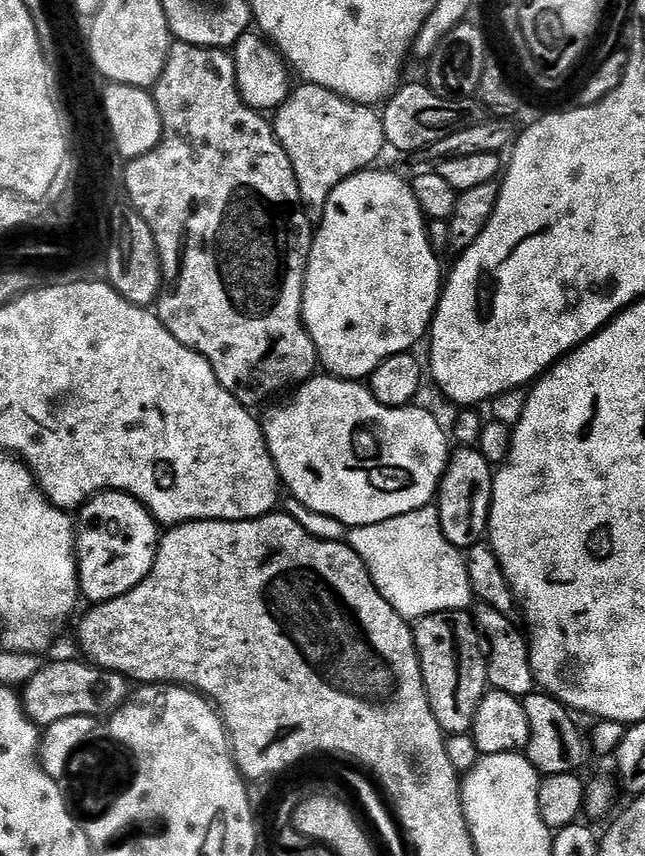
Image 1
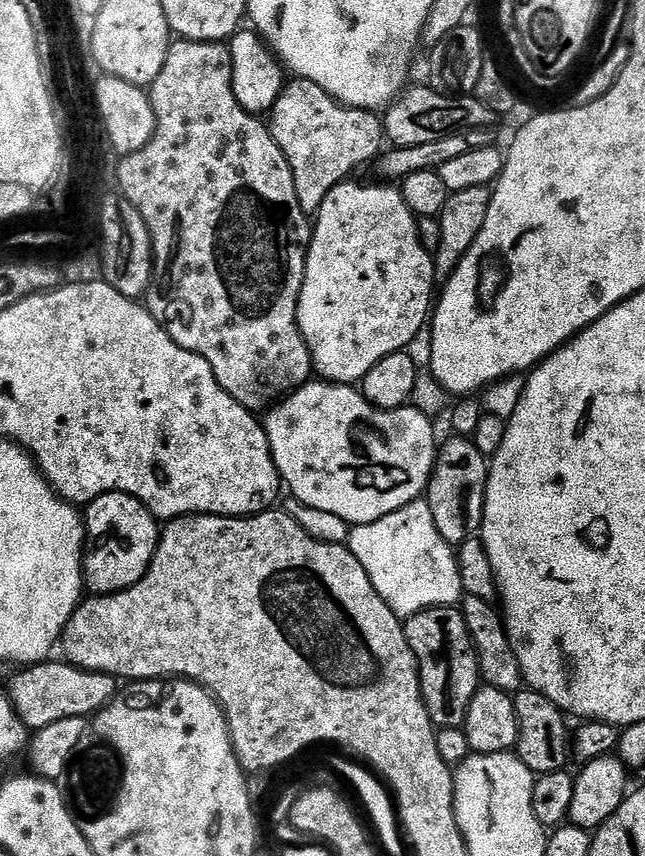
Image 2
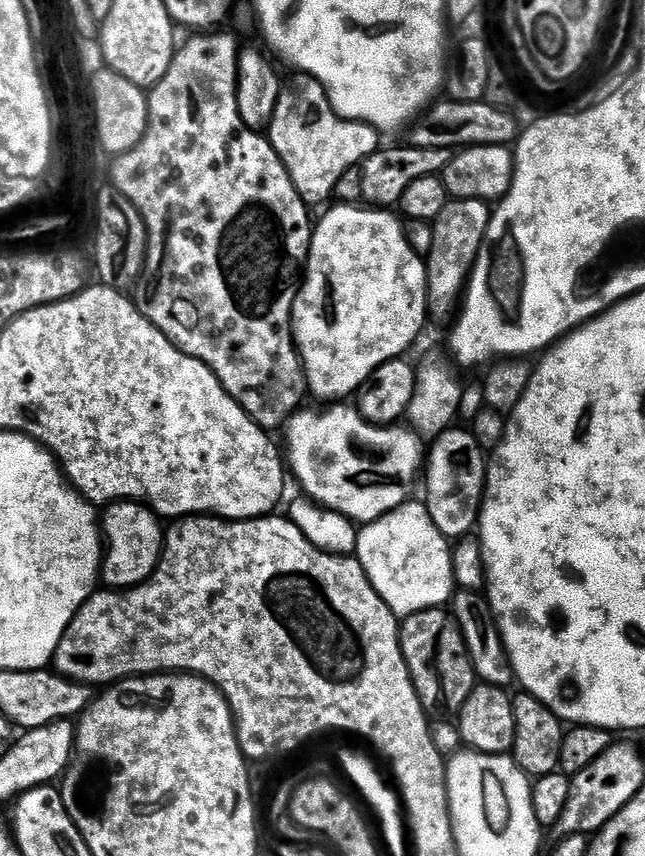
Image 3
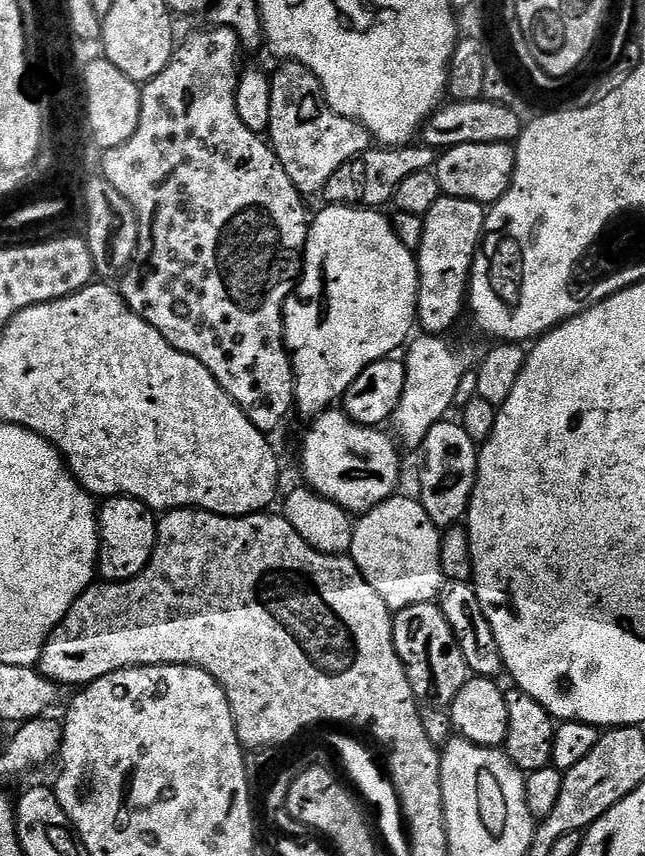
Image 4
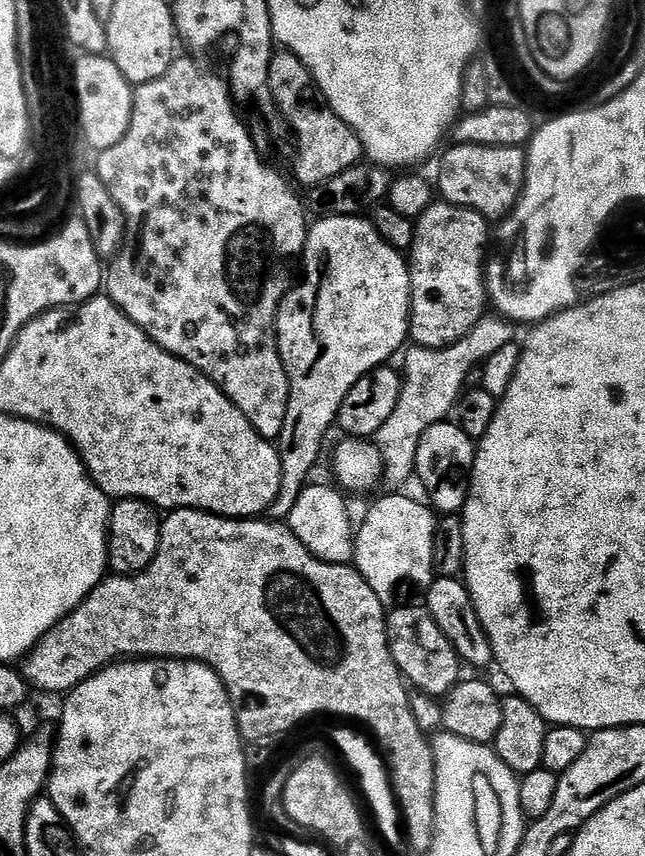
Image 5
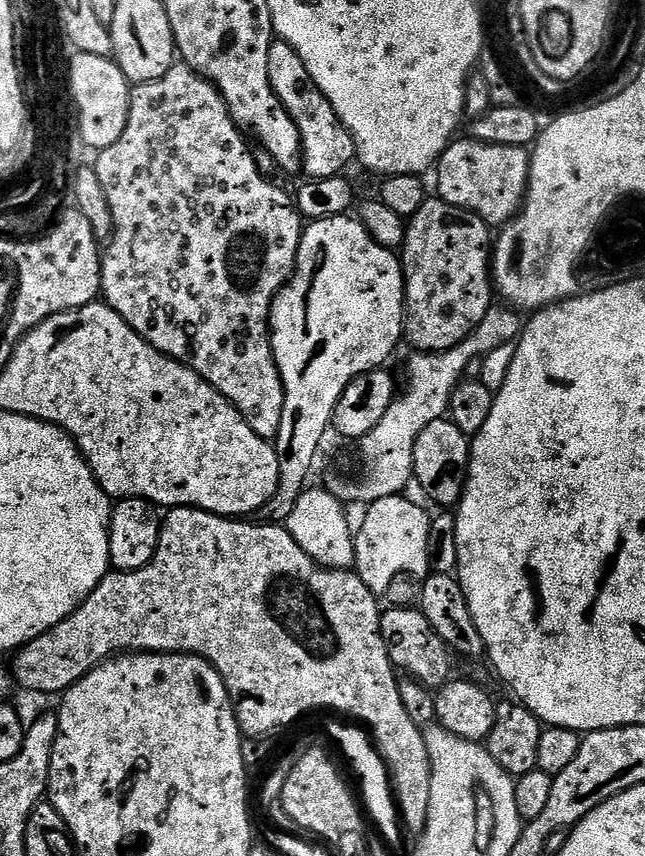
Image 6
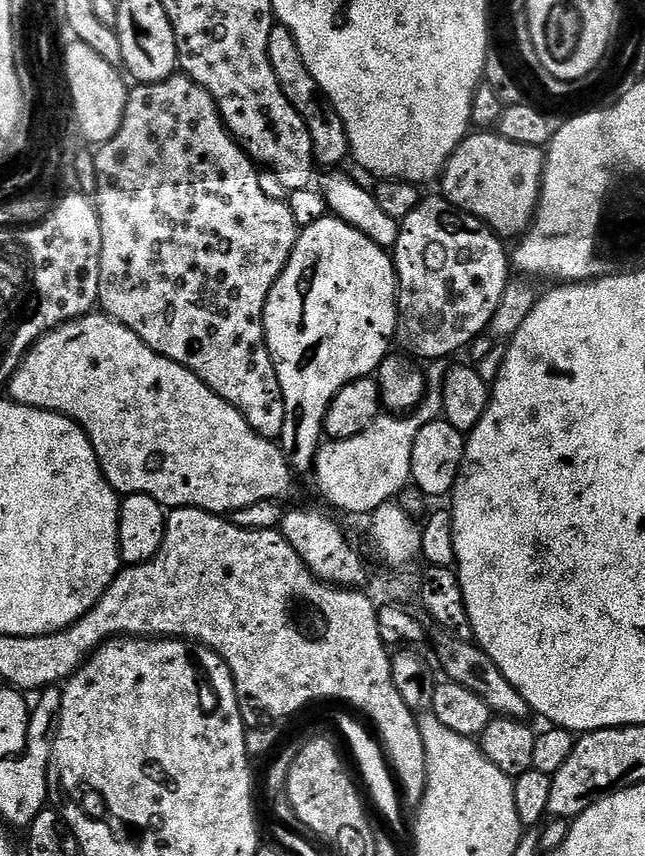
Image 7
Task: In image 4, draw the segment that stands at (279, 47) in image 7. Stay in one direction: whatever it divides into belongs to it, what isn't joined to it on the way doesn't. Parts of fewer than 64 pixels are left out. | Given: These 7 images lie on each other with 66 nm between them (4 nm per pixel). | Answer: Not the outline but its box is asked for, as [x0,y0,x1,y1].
[266,62,370,194]

